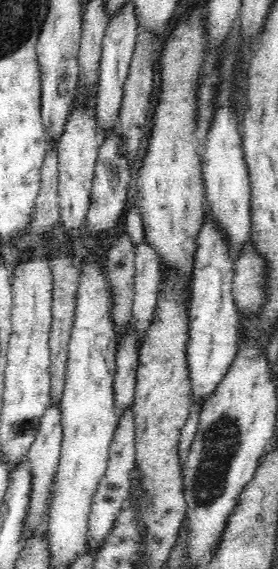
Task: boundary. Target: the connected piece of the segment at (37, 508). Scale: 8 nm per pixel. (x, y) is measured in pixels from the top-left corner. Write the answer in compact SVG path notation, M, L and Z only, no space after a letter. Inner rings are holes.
M50 400L48 408L44 410L43 418L40 418L38 434L36 434L36 438L32 442L28 452L28 466L31 472L31 493L29 494L27 517L23 522L22 536L19 540L19 543L22 544L22 549L23 545L26 544L26 540L32 536L32 532L38 526L42 526L42 518L44 518L44 512L46 512L46 504L50 502L48 498L50 497L57 463L60 460L61 438L61 410L59 409L59 404L55 404L55 402L51 402Z

